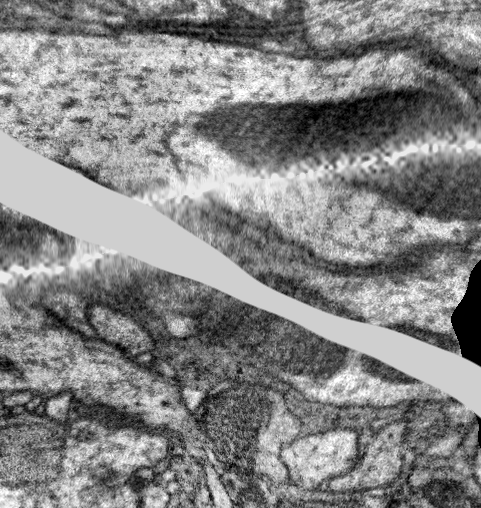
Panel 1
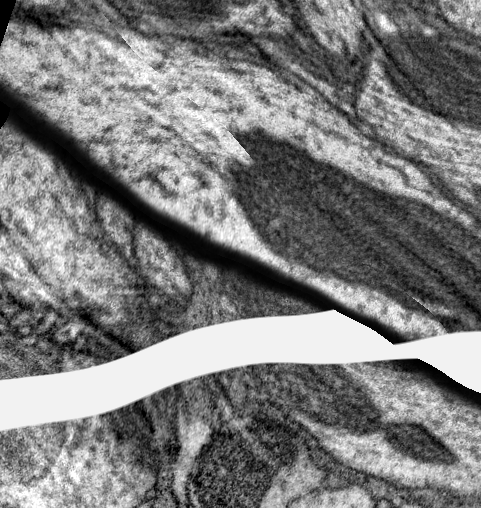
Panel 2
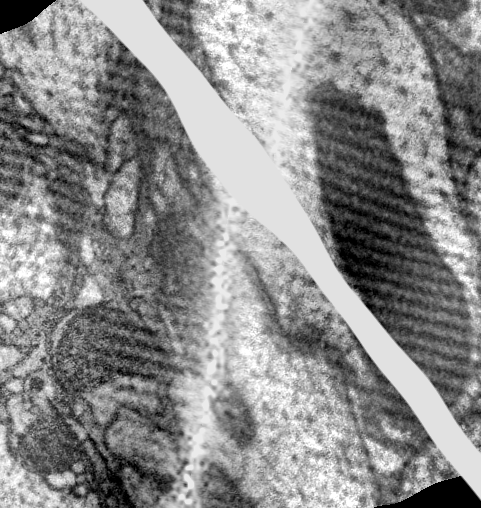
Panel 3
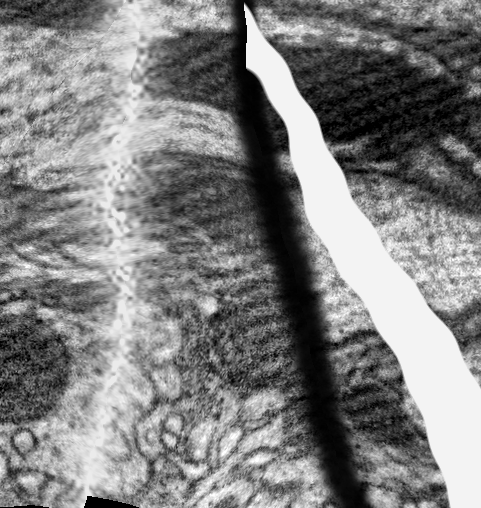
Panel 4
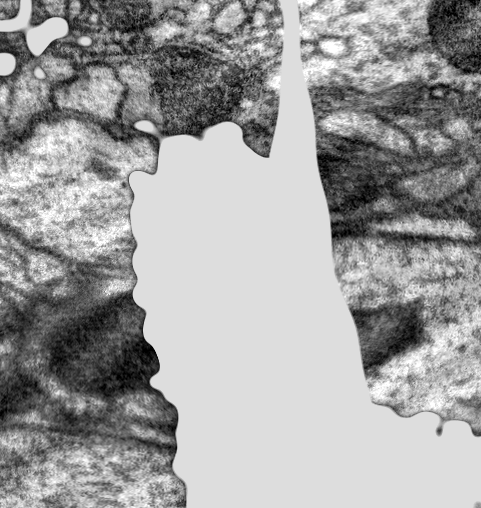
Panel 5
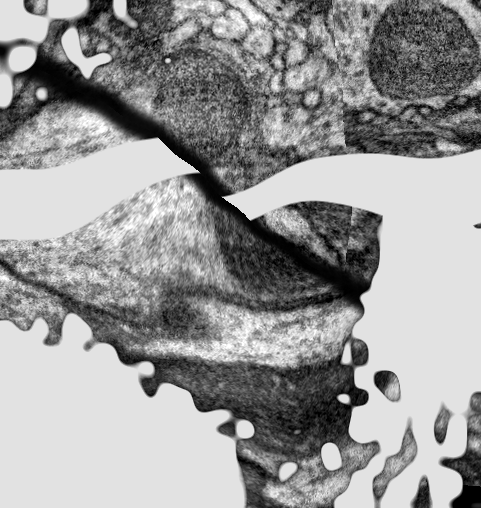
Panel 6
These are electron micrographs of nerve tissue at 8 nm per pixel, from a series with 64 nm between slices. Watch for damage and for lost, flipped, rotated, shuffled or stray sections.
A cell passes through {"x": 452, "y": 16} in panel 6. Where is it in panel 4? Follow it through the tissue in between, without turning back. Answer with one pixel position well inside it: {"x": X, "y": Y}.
{"x": 28, "y": 358}

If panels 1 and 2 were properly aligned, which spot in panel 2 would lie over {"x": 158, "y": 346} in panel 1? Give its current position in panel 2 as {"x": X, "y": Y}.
{"x": 195, "y": 284}

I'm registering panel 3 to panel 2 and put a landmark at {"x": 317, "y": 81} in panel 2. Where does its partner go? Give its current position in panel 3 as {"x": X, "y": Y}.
{"x": 458, "y": 130}

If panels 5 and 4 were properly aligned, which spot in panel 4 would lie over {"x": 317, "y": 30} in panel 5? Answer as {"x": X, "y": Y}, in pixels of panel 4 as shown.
{"x": 142, "y": 380}

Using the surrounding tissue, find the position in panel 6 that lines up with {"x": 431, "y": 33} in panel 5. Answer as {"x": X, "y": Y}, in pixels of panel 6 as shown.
{"x": 369, "y": 62}

